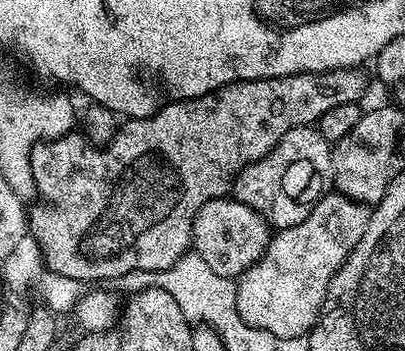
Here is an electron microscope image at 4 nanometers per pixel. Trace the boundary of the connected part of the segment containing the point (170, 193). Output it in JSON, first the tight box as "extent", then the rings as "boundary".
{"extent":[28,68,366,283],"boundary":[[[361,68],[333,69],[323,73],[297,73],[287,77],[269,77],[268,79],[252,79],[251,81],[234,81],[216,90],[215,93],[205,93],[187,101],[172,101],[159,109],[150,117],[132,117],[121,122],[118,134],[109,141],[105,147],[88,143],[81,132],[71,131],[63,137],[56,137],[53,141],[40,141],[32,147],[30,152],[30,166],[32,179],[37,196],[46,200],[46,205],[38,205],[29,210],[28,218],[34,223],[34,233],[38,233],[39,240],[46,246],[46,256],[50,259],[49,272],[55,278],[63,273],[69,273],[72,283],[79,281],[94,281],[90,283],[110,283],[113,277],[126,277],[129,273],[151,273],[157,275],[166,269],[171,269],[179,259],[191,248],[194,239],[194,220],[200,207],[217,197],[227,196],[238,180],[238,174],[253,161],[264,159],[280,143],[288,131],[301,125],[314,125],[321,117],[328,115],[332,107],[344,107],[344,103],[358,103],[366,93],[366,77]]]}

